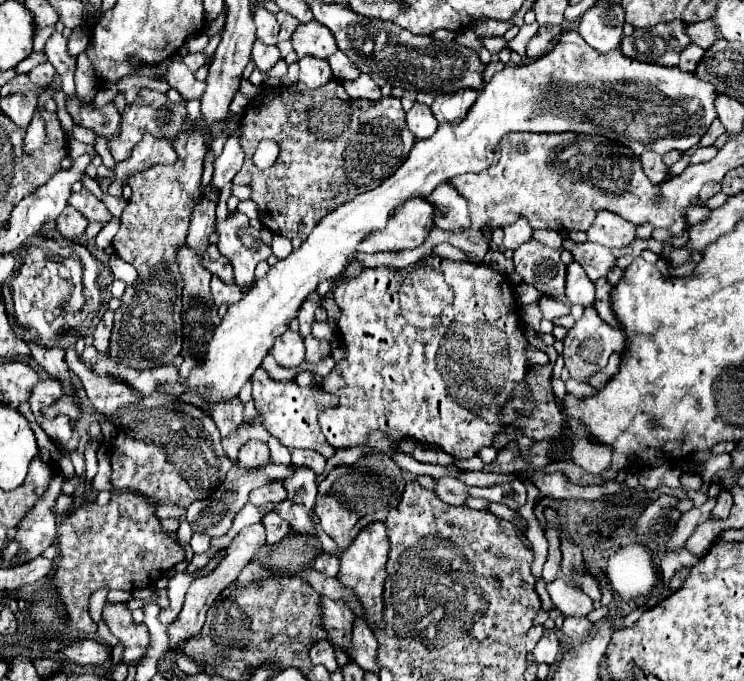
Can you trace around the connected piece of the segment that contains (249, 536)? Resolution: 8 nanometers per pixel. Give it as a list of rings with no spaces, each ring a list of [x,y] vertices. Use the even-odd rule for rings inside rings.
[[[255,523],[255,525],[249,525],[249,527],[241,529],[241,533],[239,533],[239,535],[231,541],[231,545],[227,547],[227,553],[225,553],[225,557],[221,559],[221,563],[219,563],[207,577],[199,577],[199,579],[195,579],[195,581],[191,583],[191,587],[189,587],[189,591],[187,591],[187,595],[185,595],[185,603],[183,603],[183,609],[181,609],[179,617],[169,625],[169,639],[171,639],[169,645],[171,645],[171,649],[177,649],[177,647],[179,647],[179,641],[189,639],[189,637],[193,637],[193,635],[197,635],[197,633],[201,631],[201,627],[203,627],[203,623],[205,623],[205,613],[207,613],[207,609],[211,607],[211,603],[217,599],[217,595],[219,595],[225,587],[229,587],[229,585],[237,579],[239,571],[253,559],[253,555],[255,555],[263,545],[265,545],[263,523]]]

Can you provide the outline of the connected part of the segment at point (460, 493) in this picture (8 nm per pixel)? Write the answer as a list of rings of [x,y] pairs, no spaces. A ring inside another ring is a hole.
[[[441,477],[441,479],[437,479],[435,493],[437,493],[437,497],[441,501],[445,501],[445,503],[449,503],[453,507],[465,505],[465,501],[469,499],[467,485],[463,481],[459,481],[457,477]]]

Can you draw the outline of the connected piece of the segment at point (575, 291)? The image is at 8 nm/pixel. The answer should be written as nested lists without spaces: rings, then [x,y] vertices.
[[[575,261],[575,267],[573,267],[573,273],[567,273],[565,295],[571,303],[581,303],[583,307],[593,307],[595,305],[593,281],[589,281],[587,273],[583,271],[583,267],[577,261]]]

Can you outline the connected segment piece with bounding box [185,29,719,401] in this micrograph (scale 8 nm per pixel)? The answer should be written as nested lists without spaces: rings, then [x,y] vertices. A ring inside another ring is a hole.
[[[575,29],[561,33],[559,43],[547,55],[527,65],[507,65],[493,75],[463,121],[441,123],[431,139],[417,139],[405,163],[387,181],[325,215],[299,249],[287,259],[277,261],[263,279],[257,279],[251,291],[227,309],[207,345],[203,365],[191,369],[185,389],[193,391],[199,387],[199,395],[207,401],[223,401],[239,395],[245,381],[273,347],[275,337],[283,335],[289,323],[297,319],[303,299],[307,299],[321,281],[339,277],[349,257],[357,251],[357,245],[371,235],[371,231],[381,231],[395,213],[395,207],[411,197],[431,195],[435,187],[457,175],[485,171],[503,135],[515,131],[573,131],[603,135],[627,145],[635,155],[643,151],[663,155],[671,149],[685,151],[699,143],[701,135],[717,117],[717,97],[715,85],[699,79],[695,73],[679,71],[679,67],[639,63],[621,55],[617,49],[595,57],[595,51],[583,43]]]

